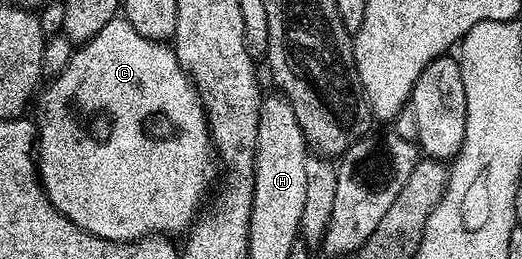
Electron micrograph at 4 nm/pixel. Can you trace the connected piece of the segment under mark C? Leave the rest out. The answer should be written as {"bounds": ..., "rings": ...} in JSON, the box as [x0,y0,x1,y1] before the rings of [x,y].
{"bounds":[35,16,219,242],"rings":[[[118,16],[103,24],[103,28],[99,28],[99,32],[90,42],[74,49],[71,64],[67,64],[67,68],[63,68],[63,72],[56,74],[50,82],[53,83],[46,90],[44,87],[40,91],[41,107],[38,108],[37,114],[35,113],[35,161],[41,187],[45,189],[45,194],[54,208],[63,216],[67,216],[67,220],[71,220],[80,230],[86,230],[112,242],[135,242],[138,238],[150,237],[154,232],[169,232],[165,230],[188,231],[214,185],[213,173],[218,173],[219,166],[215,161],[213,142],[209,139],[209,122],[205,119],[201,98],[197,95],[193,81],[179,64],[172,45],[147,40],[147,36],[139,36],[139,32],[135,32],[135,28],[131,28],[131,24],[125,21],[124,17]]]}

